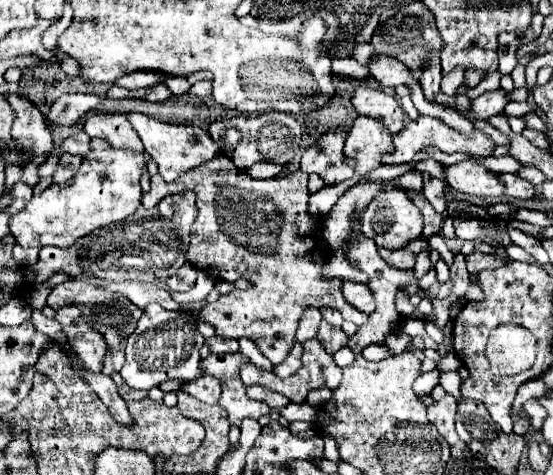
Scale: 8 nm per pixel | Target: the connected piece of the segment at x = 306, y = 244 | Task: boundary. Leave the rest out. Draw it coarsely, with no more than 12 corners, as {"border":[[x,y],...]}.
{"border":[[217,156],[189,264],[249,290],[201,308],[217,336],[281,364],[307,306],[357,326],[323,278],[305,172],[251,180]]}

